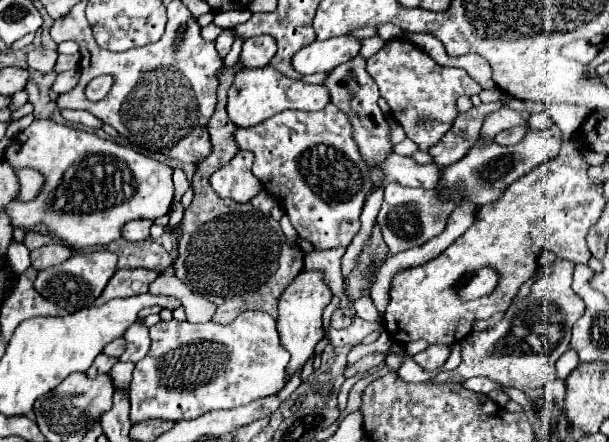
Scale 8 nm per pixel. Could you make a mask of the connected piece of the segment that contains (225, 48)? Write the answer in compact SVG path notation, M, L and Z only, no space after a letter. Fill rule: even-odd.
M226 29L226 31L222 31L222 35L216 39L216 51L218 51L218 55L224 59L226 55L228 55L228 51L230 51L230 45L232 45L232 33Z

